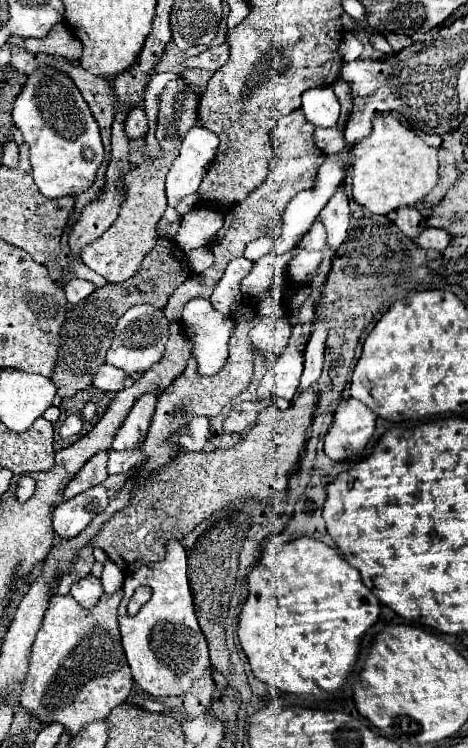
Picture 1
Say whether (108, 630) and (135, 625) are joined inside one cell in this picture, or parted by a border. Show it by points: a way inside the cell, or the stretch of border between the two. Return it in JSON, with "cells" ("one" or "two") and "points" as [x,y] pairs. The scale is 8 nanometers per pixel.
{"cells":"two","points":[[123,587],[123,598],[120,602],[117,611],[117,619],[119,622],[119,629],[121,632],[121,643],[128,664],[131,668],[135,688]]}

